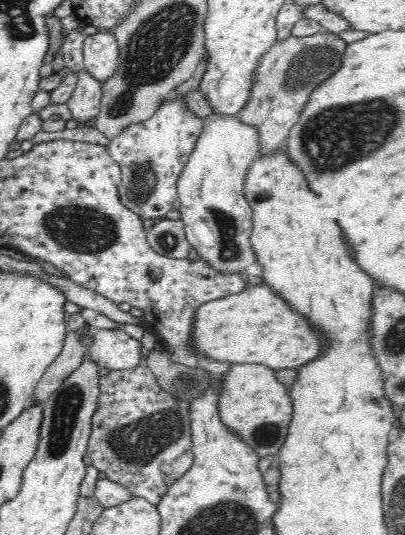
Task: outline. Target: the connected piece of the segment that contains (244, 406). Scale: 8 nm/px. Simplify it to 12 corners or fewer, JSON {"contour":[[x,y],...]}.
{"contour":[[229,365],[220,424],[256,456],[275,455],[291,414],[274,370]]}

